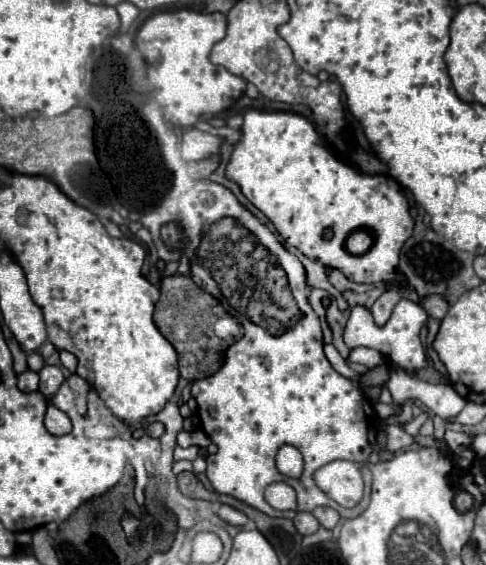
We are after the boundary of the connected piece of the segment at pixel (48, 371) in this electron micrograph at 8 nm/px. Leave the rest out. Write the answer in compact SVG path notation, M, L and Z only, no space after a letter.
M44 365L42 371L38 371L38 375L40 375L38 391L46 397L46 401L50 401L56 395L58 387L64 383L64 375L60 367L52 367L52 365Z

